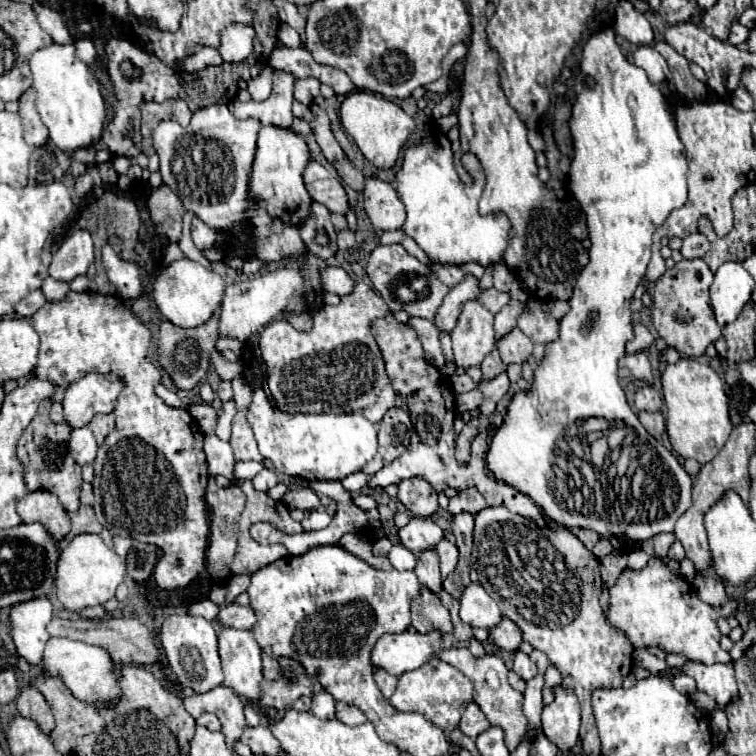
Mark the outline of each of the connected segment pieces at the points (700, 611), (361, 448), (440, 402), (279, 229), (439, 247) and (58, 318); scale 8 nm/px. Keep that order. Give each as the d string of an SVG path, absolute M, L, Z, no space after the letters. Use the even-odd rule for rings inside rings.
M651 558L649 564L639 572L623 570L615 586L609 588L609 594L611 606L605 612L609 624L621 628L635 648L657 646L663 652L673 652L685 660L703 662L707 666L715 662L731 662L729 654L719 646L721 632L717 628L717 618L731 616L737 610L735 600L727 600L727 604L721 608L703 604L695 588L681 576L669 572L667 564L663 564L659 558Z
M263 388L253 392L253 402L249 406L249 424L255 432L259 452L271 462L277 472L299 476L307 482L311 480L343 480L345 476L361 470L377 454L377 424L369 422L361 412L353 414L287 414L275 406L275 402L265 394Z
M392 313L373 321L371 330L382 352L386 373L391 378L393 388L407 400L409 414L411 414L411 420L415 426L415 438L411 438L411 446L399 458L395 458L391 464L383 466L381 472L377 472L375 476L369 478L369 486L385 488L389 484L399 484L405 478L423 478L437 492L441 492L445 488L465 490L465 488L473 486L485 496L489 506L503 504L511 512L515 512L523 518L529 518L529 520L537 522L537 526L543 528L547 524L543 510L529 496L521 494L519 490L515 490L513 486L509 486L505 482L499 482L489 472L489 468L485 468L485 456L487 456L486 452L489 448L489 437L486 430L474 438L469 464L467 466L457 464L457 460L453 456L453 398L455 396L447 384L447 378L423 358L423 348L421 348L421 342L417 338L415 330L407 328L404 323L399 323L393 318ZM393 342L399 342L399 344L393 346Z
M223 104L199 108L187 128L181 128L177 122L161 122L153 130L153 146L161 158L159 172L163 182L179 196L183 206L195 212L213 230L229 230L237 234L243 230L245 222L249 222L253 226L251 254L259 260L301 260L307 252L299 236L299 228L285 226L283 222L277 222L277 218L269 218L269 214L265 214L265 204L253 204L247 194L247 180L259 128L259 120L239 120Z
M445 134L427 136L419 144L405 150L401 170L393 180L393 188L407 210L407 220L401 230L411 236L433 262L443 266L461 266L467 262L491 266L503 258L509 244L511 222L503 214L479 214L477 204L481 198L481 188L467 186L459 180L453 166L451 142Z
M69 292L61 302L47 302L31 316L33 328L41 338L39 362L27 378L49 380L57 386L67 386L81 380L87 372L113 372L123 380L123 390L115 402L115 430L99 446L93 484L101 488L105 528L113 536L131 536L141 542L157 544L165 556L163 564L155 568L155 582L163 590L177 590L191 584L205 568L205 550L209 538L209 522L205 514L205 486L207 486L207 460L203 452L203 432L191 414L183 408L167 406L157 394L155 384L161 382L161 372L147 360L151 344L149 328L137 320L137 316L121 304L115 296L103 296L97 292Z

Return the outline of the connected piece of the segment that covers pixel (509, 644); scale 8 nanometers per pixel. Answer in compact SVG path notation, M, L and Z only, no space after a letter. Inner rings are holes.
M503 618L501 624L489 632L489 638L493 640L495 646L499 646L501 650L507 650L507 652L517 652L519 644L523 642L521 628L515 622L511 622L509 618Z

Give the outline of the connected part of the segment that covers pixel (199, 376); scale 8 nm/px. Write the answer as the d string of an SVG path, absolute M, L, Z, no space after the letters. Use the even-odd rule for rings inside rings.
M215 312L215 316L213 316L207 324L197 326L197 328L191 328L191 330L179 328L179 326L167 322L167 320L161 322L159 362L161 362L161 366L165 368L165 372L171 376L171 380L175 382L177 388L181 388L181 390L191 390L191 388L195 388L199 382L205 380L209 356L211 356L211 352L215 350L215 340L219 338L217 324L219 324L217 312Z

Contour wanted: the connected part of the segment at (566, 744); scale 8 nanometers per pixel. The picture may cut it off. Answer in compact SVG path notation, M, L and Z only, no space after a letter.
M559 684L553 688L553 696L553 702L545 704L541 712L543 734L557 744L559 750L571 750L579 740L581 708L571 688Z

